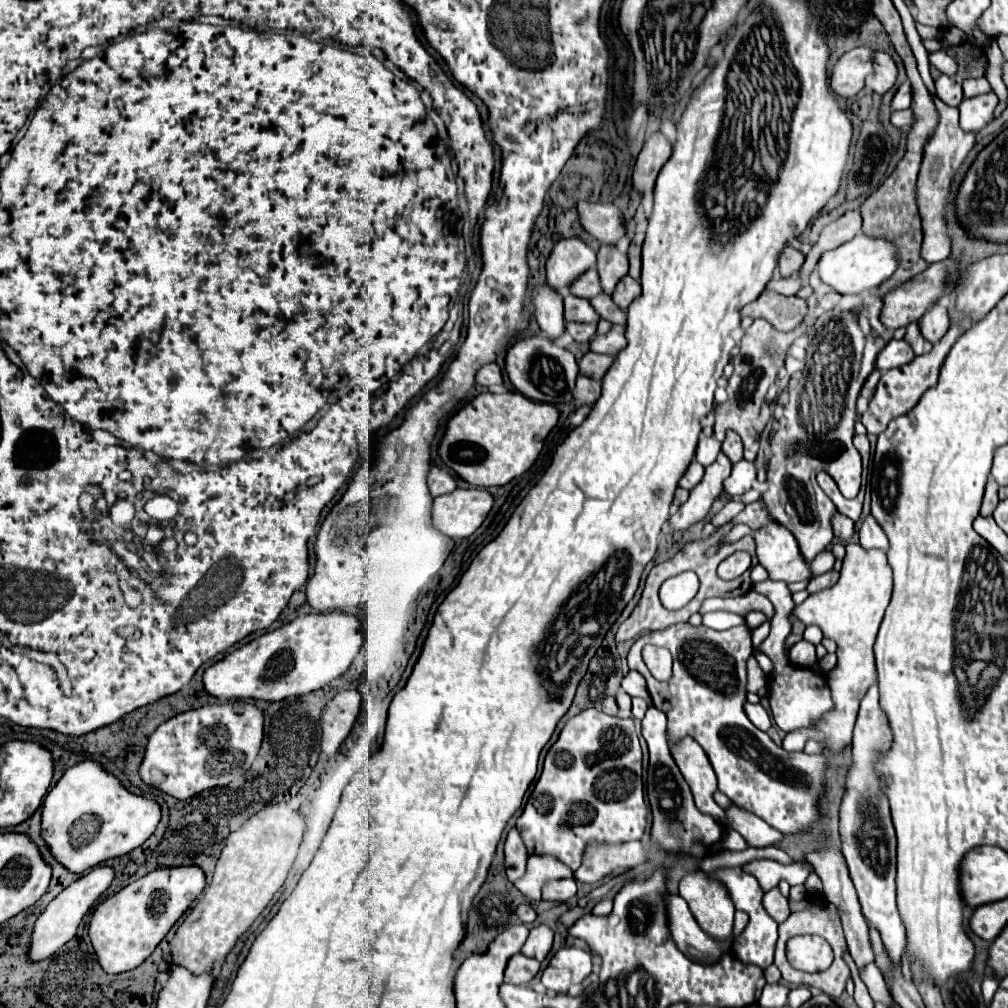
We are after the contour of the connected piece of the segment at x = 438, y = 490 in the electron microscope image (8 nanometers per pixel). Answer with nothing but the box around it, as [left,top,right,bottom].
[428,466,458,496]

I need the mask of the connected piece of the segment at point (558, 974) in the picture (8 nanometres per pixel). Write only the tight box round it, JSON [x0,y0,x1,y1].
[542,946,592,992]

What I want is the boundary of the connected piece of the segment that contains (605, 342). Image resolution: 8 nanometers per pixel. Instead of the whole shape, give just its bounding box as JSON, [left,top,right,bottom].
[590,326,626,356]

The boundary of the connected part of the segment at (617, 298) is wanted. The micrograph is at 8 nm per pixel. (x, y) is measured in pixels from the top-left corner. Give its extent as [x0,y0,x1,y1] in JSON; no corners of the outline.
[612,276,640,310]

